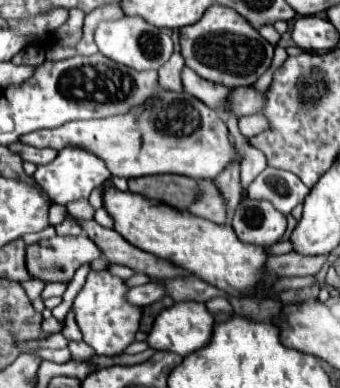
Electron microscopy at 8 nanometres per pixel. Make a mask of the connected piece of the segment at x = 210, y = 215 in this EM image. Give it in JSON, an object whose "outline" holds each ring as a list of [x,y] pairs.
{"outline":[[[201,181],[201,199],[189,207],[189,211],[197,217],[203,217],[213,223],[227,223],[225,215],[225,203],[221,203],[221,195],[217,195],[215,183],[211,181]]]}

